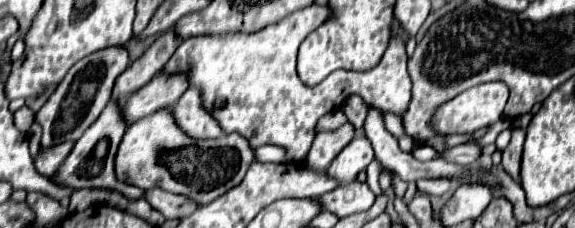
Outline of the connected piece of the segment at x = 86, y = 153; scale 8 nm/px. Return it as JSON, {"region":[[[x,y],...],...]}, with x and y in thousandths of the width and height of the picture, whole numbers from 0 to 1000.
{"region":[[[190,452],[190,469],[183,469],[183,487],[176,496],[176,522],[169,522],[169,539],[162,539],[162,557],[155,557],[141,610],[130,618],[127,662],[113,689],[113,715],[106,715],[103,759],[96,768],[96,803],[99,811],[117,811],[117,820],[130,820],[130,829],[197,829],[214,846],[224,873],[242,873],[252,855],[249,829],[242,820],[228,820],[217,803],[207,803],[200,785],[200,750],[197,750],[197,697],[207,645],[207,618],[217,583],[221,548],[210,522],[210,478],[200,452]]]}

